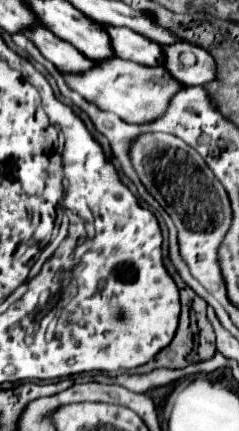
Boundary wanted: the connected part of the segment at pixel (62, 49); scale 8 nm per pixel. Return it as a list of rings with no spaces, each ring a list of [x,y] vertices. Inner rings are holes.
[[[31,28],[31,32],[23,32],[37,48],[43,52],[47,60],[51,60],[61,72],[83,72],[91,68],[91,60],[87,60],[83,54],[77,52],[71,44],[65,40],[59,40],[53,32],[47,28]]]

